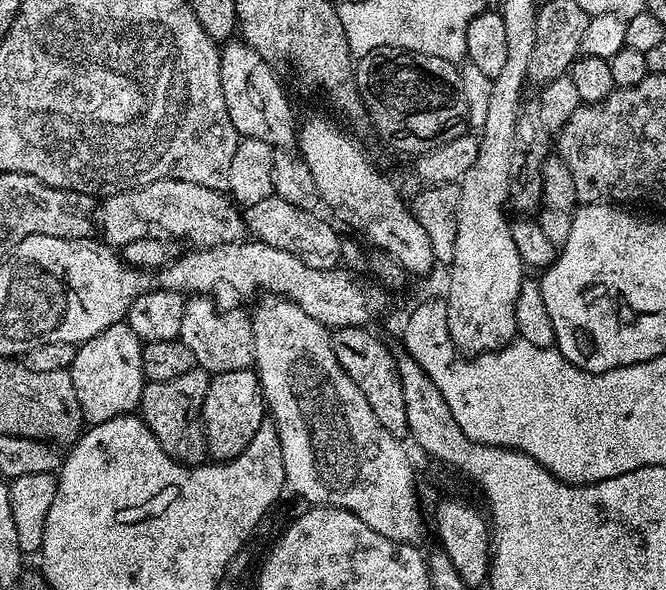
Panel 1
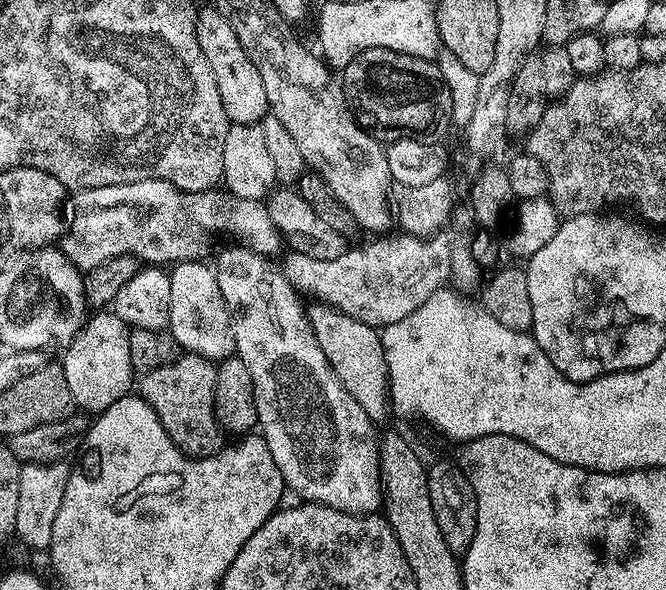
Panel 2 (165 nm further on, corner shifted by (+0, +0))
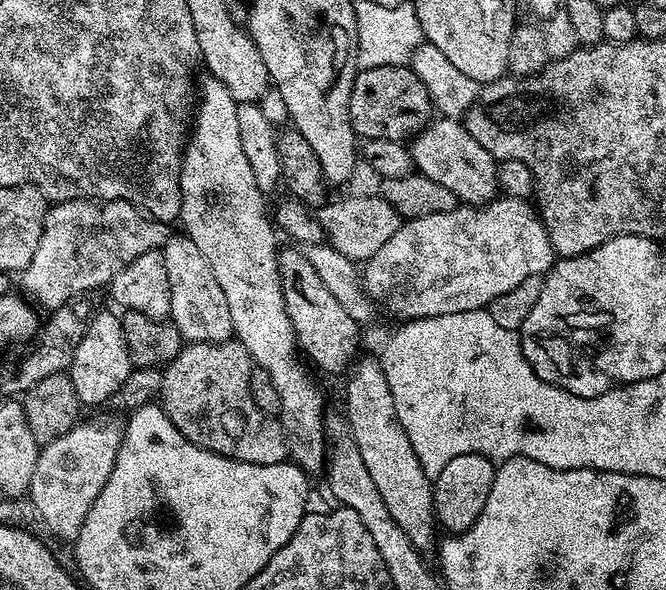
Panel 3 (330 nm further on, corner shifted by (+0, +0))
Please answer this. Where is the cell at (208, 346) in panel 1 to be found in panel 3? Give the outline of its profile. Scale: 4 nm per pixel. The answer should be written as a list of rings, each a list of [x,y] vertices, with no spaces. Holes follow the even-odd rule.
[[[169,235],[162,245],[166,262],[166,278],[170,282],[170,319],[185,341],[194,344],[217,344],[233,339],[230,308],[226,306],[226,294],[210,270],[210,262],[202,258],[198,246],[189,236]]]

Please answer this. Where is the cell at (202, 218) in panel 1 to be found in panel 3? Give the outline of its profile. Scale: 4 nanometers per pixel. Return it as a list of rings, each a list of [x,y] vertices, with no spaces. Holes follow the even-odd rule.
[[[81,198],[56,202],[44,218],[38,250],[34,250],[34,256],[18,279],[25,288],[23,291],[41,309],[53,310],[72,296],[91,293],[91,288],[100,288],[103,284],[105,287],[114,273],[134,258],[159,249],[169,235],[165,225],[127,200]]]

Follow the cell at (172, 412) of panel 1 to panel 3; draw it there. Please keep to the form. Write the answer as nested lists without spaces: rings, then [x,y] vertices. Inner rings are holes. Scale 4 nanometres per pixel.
[[[233,338],[230,340],[223,340],[217,344],[194,344],[191,342],[185,343],[178,355],[163,369],[160,377],[160,390],[158,393],[158,403],[164,412],[170,418],[170,422],[174,422],[176,429],[184,435],[190,442],[194,442],[199,448],[205,448],[207,452],[216,452],[220,456],[229,456],[231,460],[251,460],[253,462],[259,461],[261,458],[266,458],[269,464],[282,464],[289,459],[288,447],[284,441],[284,433],[280,430],[279,419],[270,417],[264,413],[265,409],[256,403],[252,396],[252,385],[249,384],[250,374],[253,370],[252,356],[246,350],[246,346],[242,346],[239,340]]]

